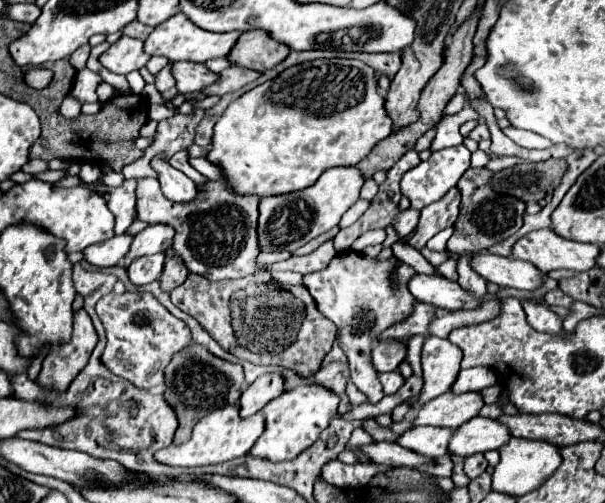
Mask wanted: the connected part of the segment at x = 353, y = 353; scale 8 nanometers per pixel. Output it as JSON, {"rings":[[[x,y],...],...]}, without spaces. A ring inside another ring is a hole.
{"rings":[[[347,252],[337,254],[327,268],[303,276],[303,284],[315,298],[317,308],[337,326],[341,348],[349,358],[351,380],[371,404],[377,404],[383,398],[379,374],[371,364],[373,342],[381,330],[411,314],[415,298],[407,290],[407,282],[413,274],[415,270],[407,264],[399,264],[397,258],[377,262],[375,258],[365,258],[359,252]],[[391,272],[395,276],[393,280]]]}

